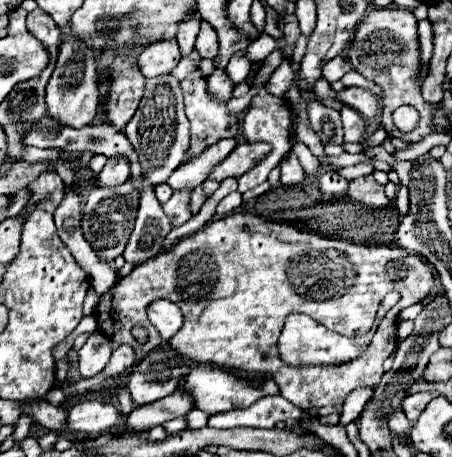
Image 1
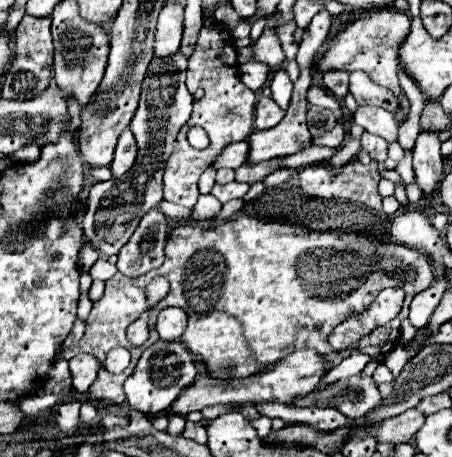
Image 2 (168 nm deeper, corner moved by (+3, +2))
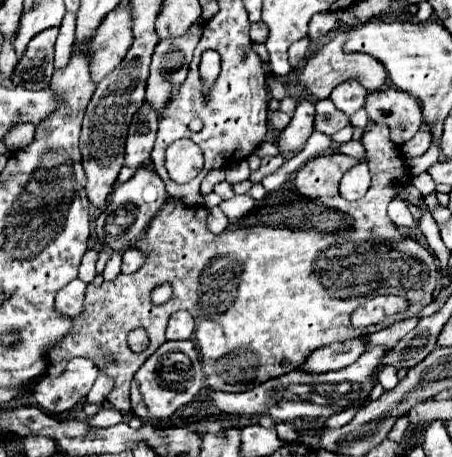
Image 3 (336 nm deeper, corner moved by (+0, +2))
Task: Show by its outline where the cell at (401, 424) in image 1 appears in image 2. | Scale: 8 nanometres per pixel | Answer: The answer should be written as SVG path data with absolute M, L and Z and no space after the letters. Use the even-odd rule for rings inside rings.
M356 374L346 380L338 380L330 386L316 388L304 402L296 402L296 406L320 406L320 408L336 408L350 420L358 420L364 414L372 412L382 404L382 396L372 382L372 378L364 378Z

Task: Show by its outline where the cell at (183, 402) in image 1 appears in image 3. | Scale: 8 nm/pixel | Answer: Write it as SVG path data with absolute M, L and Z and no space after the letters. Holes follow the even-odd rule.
M359 336L347 342L337 342L337 344L329 344L323 350L315 350L315 354L311 354L311 358L305 360L305 364L301 368L305 370L339 370L345 368L349 364L353 364L367 346L367 336Z

